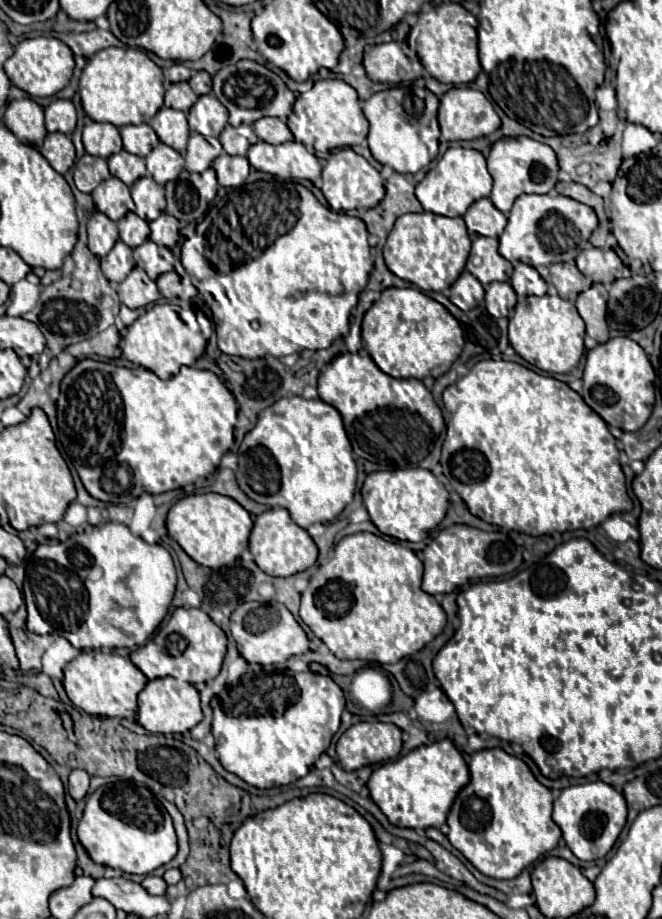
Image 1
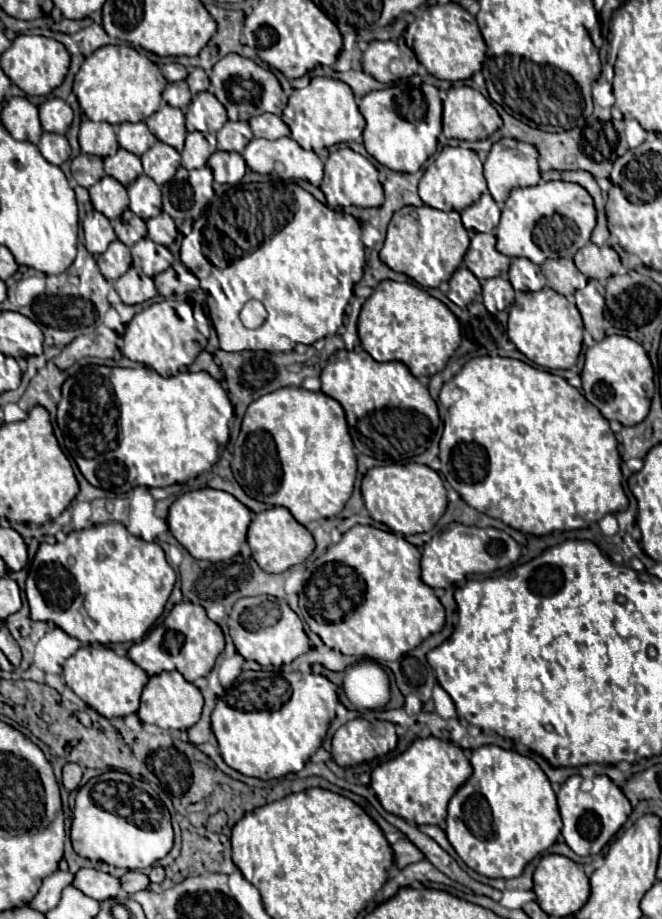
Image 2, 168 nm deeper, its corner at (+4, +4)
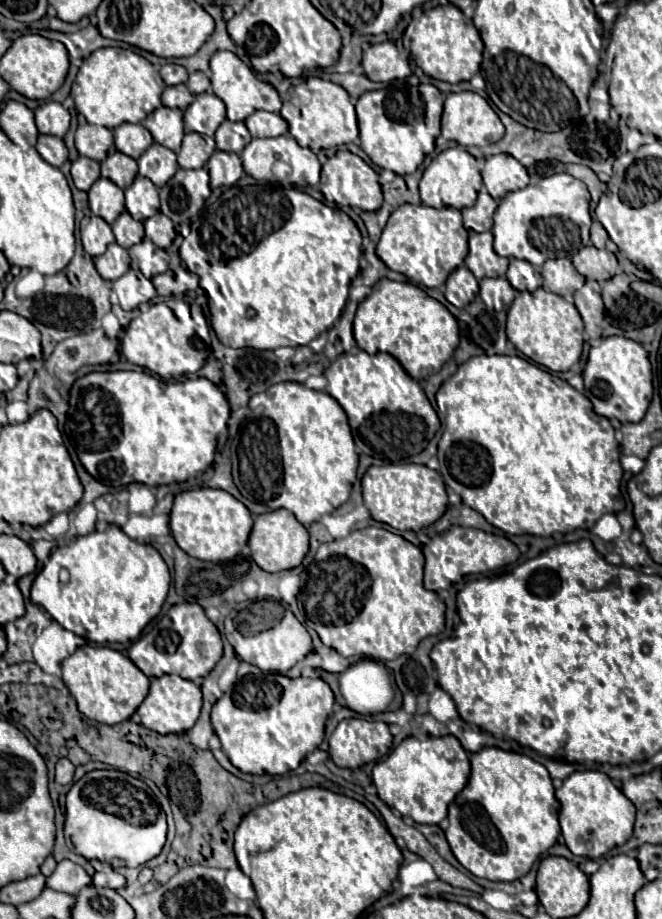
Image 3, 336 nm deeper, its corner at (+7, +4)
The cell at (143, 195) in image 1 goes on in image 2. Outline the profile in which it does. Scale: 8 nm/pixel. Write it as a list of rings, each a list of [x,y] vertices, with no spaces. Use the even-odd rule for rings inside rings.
[[[139,175],[133,183],[129,183],[127,193],[131,199],[129,209],[141,219],[147,221],[161,213],[161,189],[147,175]]]

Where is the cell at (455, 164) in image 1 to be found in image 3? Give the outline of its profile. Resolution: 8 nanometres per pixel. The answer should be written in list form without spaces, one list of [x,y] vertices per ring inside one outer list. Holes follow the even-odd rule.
[[[446,149],[442,151],[432,163],[426,167],[422,179],[420,179],[420,197],[422,203],[428,207],[472,207],[476,203],[478,189],[482,187],[480,171],[476,167],[476,159],[464,151],[464,149]]]

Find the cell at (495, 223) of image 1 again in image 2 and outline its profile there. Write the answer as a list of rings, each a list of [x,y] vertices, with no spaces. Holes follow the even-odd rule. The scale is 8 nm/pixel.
[[[483,193],[477,203],[461,211],[461,219],[467,231],[481,231],[481,233],[491,233],[495,231],[499,223],[501,209],[497,203],[491,199],[489,193]]]

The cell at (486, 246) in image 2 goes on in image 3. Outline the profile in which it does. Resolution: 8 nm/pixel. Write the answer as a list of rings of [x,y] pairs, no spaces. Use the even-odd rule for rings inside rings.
[[[470,233],[470,253],[466,257],[466,267],[480,281],[484,277],[504,277],[508,269],[508,259],[496,255],[492,249],[492,233]]]

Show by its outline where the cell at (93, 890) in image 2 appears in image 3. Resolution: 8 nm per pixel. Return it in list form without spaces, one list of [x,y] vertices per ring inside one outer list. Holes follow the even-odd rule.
[[[60,861],[50,877],[46,877],[46,887],[54,891],[62,891],[68,895],[76,895],[82,887],[92,885],[92,877],[74,861]]]

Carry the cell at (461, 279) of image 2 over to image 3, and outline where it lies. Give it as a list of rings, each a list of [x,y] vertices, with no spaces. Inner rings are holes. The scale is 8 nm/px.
[[[460,265],[445,284],[445,298],[457,308],[464,308],[478,295],[478,281],[466,265]]]

